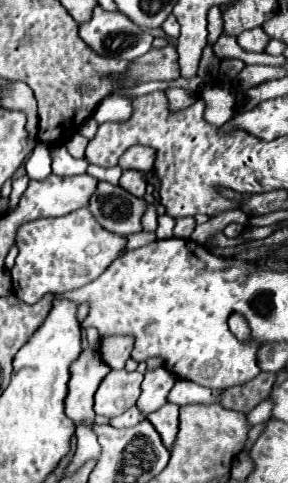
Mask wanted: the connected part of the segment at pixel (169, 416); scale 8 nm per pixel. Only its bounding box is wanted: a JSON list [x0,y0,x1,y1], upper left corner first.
[149,403,179,449]

